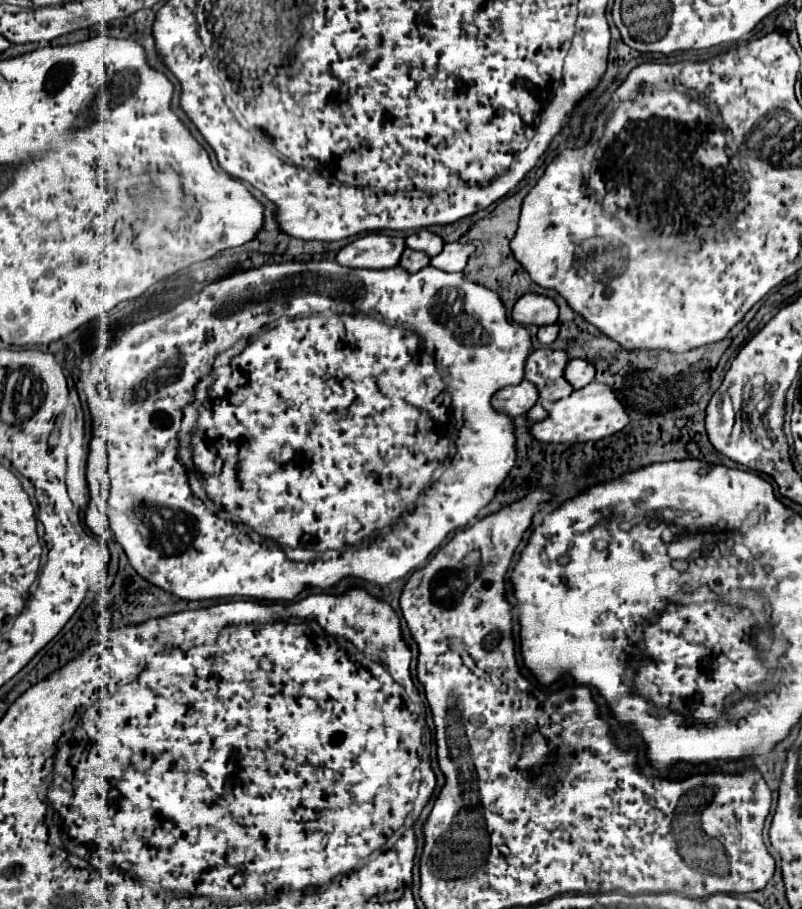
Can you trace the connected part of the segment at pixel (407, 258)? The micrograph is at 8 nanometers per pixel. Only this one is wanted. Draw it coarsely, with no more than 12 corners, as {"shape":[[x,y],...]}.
{"shape":[[405,250],[399,266],[417,272],[429,264],[429,256]]}

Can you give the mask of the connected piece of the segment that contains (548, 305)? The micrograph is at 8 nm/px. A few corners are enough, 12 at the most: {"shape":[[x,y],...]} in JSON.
{"shape":[[539,294],[521,296],[513,322],[557,322],[559,308]]}

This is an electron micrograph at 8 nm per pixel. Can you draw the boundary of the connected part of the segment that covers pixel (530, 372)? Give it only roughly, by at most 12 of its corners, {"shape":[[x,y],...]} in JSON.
{"shape":[[537,348],[527,356],[525,380],[539,390],[529,422],[547,416],[543,400],[557,402],[573,392],[563,378],[567,354]]}

